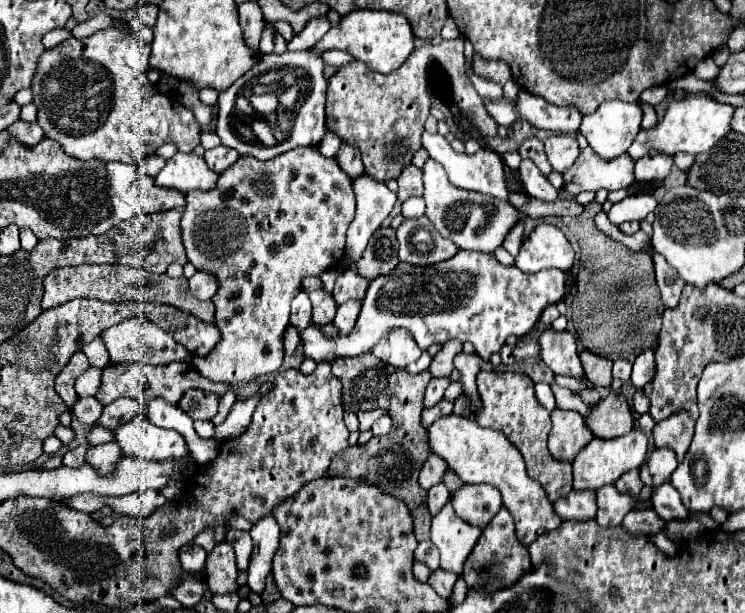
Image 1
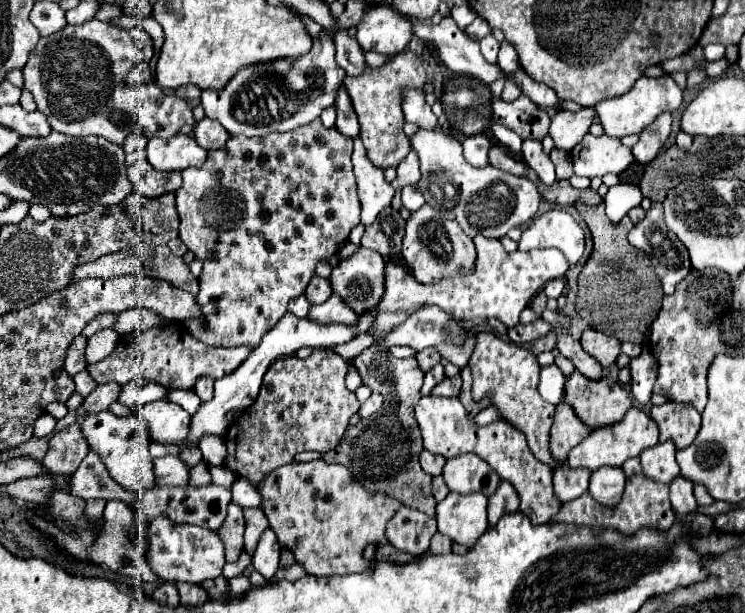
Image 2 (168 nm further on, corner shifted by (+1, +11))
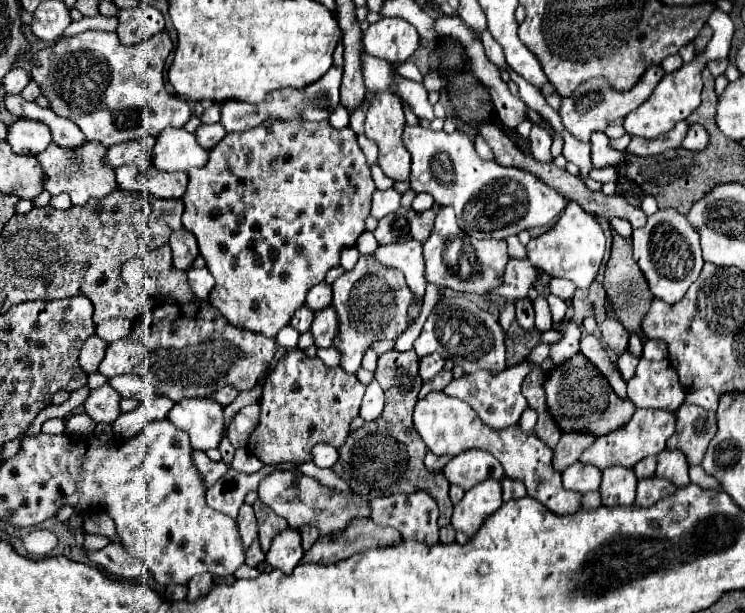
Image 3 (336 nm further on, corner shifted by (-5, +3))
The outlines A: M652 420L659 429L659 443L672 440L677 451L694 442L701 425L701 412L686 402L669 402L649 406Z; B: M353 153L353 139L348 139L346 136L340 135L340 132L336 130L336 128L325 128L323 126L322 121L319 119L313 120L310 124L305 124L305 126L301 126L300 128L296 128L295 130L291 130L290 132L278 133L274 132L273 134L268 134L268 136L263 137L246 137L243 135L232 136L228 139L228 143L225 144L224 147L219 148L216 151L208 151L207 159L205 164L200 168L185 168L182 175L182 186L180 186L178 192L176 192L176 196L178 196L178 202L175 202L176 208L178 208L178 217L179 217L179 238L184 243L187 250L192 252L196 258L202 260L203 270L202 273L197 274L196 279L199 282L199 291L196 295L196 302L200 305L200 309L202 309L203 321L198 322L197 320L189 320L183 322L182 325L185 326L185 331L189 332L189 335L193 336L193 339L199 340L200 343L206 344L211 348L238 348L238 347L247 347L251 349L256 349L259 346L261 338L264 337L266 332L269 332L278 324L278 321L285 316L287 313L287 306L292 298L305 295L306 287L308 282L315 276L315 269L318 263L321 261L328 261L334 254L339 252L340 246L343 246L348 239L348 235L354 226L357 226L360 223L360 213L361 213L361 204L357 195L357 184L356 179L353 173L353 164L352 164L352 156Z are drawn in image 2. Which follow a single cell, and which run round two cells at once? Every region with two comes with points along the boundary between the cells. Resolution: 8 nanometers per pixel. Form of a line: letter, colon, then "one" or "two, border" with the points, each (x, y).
A: one
B: one

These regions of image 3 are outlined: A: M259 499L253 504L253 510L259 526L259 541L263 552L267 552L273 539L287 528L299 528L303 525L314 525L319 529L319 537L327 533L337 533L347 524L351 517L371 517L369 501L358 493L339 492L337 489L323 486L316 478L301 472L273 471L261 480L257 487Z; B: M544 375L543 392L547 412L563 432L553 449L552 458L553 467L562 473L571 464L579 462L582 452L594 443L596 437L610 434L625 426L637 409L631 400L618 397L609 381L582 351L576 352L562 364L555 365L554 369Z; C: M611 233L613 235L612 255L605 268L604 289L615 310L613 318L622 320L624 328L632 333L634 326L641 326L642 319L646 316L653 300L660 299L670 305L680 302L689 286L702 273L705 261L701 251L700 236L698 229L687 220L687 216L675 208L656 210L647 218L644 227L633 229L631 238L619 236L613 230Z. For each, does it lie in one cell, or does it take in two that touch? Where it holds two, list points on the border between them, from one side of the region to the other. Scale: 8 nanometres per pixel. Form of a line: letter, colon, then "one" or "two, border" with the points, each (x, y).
A: two, border (259, 498), (281, 515), (289, 527)
B: two, border (563, 433), (565, 431), (583, 431), (597, 436)
C: two, border (631, 238), (632, 257), (643, 275), (646, 287), (655, 298)

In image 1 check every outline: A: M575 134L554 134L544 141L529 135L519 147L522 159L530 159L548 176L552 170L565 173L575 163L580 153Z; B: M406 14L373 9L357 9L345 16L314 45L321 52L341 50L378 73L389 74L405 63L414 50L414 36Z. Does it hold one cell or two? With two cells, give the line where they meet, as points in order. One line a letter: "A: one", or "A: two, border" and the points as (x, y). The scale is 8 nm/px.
A: two, border (544, 141), (544, 152), (552, 169)
B: one

